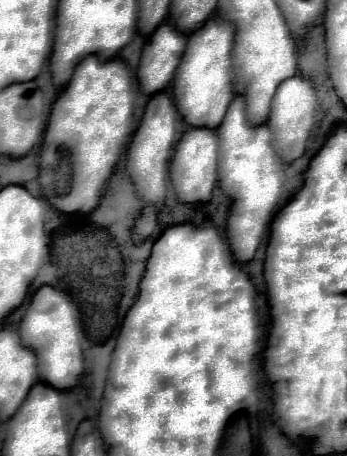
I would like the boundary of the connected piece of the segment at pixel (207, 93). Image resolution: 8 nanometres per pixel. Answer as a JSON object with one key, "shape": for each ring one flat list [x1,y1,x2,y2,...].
{"shape":[[212,17,202,29,198,29,188,37,184,57,172,81,172,97,178,113,190,127,218,129,218,123,222,123,222,115,226,115,226,107,230,107,230,99,234,99,230,85,232,37,234,37,234,25,222,21,220,17]]}

